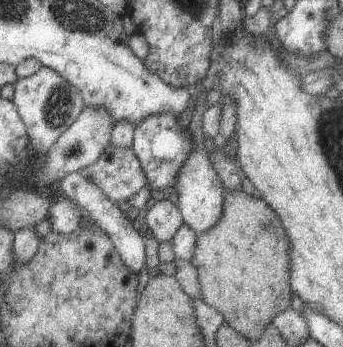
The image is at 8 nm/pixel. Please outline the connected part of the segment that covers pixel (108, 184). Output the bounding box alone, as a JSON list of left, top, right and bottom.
[80,143,147,203]

